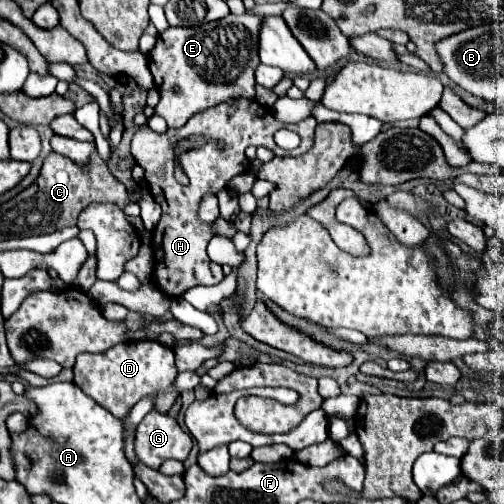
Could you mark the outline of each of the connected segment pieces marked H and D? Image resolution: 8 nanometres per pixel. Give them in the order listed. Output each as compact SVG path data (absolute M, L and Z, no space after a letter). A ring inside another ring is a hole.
M233 99L231 103L223 103L219 107L207 109L199 115L193 115L185 127L181 129L167 129L165 133L155 133L151 127L139 127L131 141L131 153L139 167L145 171L147 187L153 199L161 205L163 213L161 219L151 235L151 247L155 255L153 267L153 283L171 299L179 299L187 289L197 285L217 285L223 281L221 265L213 263L207 257L207 243L215 235L213 223L203 223L197 217L199 203L207 193L217 195L221 189L227 189L227 183L235 175L243 175L251 169L249 159L245 159L245 149L249 146L263 146L274 152L276 156L298 156L311 147L311 135L315 131L317 121L307 117L299 123L281 123L275 119L271 109L263 109L255 99ZM289 129L301 137L301 145L297 149L285 150L273 141L275 131ZM191 135L205 135L209 139L207 145L187 151L181 157L175 155L173 145L179 139L187 139ZM217 141L225 143L225 151L219 151ZM177 163L181 165L183 173L189 177L189 185L181 185L175 179Z
M129 341L115 345L105 353L83 353L77 357L73 373L73 383L117 419L125 419L133 405L145 397L151 397L153 409L161 413L167 413L179 397L179 391L175 389L177 367L173 349L165 349L165 345L157 341Z

